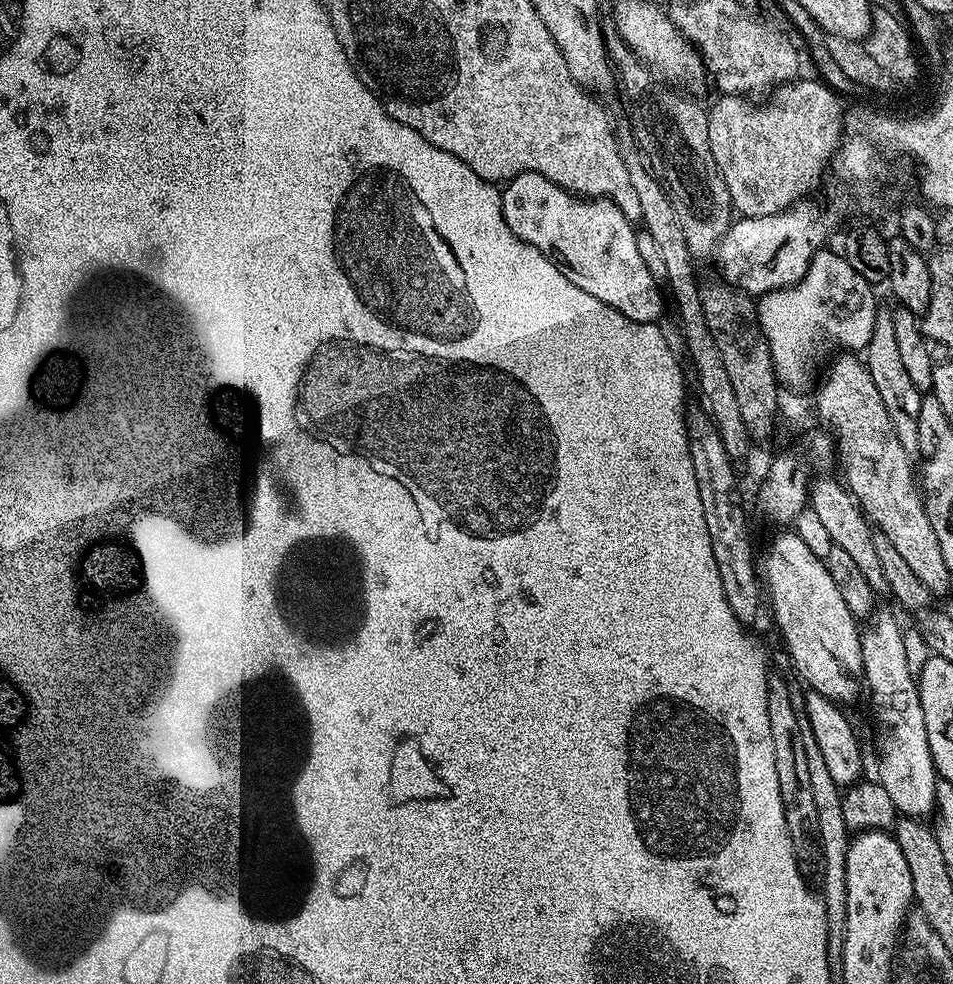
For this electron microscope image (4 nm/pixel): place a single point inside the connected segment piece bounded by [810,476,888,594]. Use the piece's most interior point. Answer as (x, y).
(848, 527)

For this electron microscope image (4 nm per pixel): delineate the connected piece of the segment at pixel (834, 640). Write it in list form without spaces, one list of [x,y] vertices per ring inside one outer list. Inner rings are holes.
[[[782,530],[770,544],[770,552],[766,556],[766,572],[762,574],[762,582],[766,587],[766,594],[770,596],[772,605],[770,611],[774,621],[775,631],[780,631],[780,636],[784,639],[782,644],[783,651],[787,652],[791,667],[796,667],[796,672],[802,679],[808,683],[807,687],[813,692],[822,694],[826,698],[835,700],[841,706],[848,706],[851,700],[856,700],[862,696],[862,681],[864,678],[864,667],[862,666],[862,642],[860,637],[862,635],[862,628],[857,617],[850,614],[850,609],[846,606],[846,601],[842,598],[842,593],[838,591],[838,586],[834,586],[834,578],[830,578],[830,570],[826,570],[823,560],[819,560],[814,554],[810,554],[810,549],[807,548],[806,542],[802,542],[802,538],[798,538],[798,534],[794,530]]]

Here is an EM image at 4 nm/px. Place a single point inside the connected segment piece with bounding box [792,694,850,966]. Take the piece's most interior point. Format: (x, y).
(833, 833)

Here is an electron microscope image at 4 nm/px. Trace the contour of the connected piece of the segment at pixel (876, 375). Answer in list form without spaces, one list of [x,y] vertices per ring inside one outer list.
[[[880,310],[876,313],[874,334],[870,334],[868,347],[863,349],[862,359],[868,367],[870,378],[874,378],[874,386],[882,397],[882,406],[886,406],[886,414],[890,414],[890,426],[894,426],[894,434],[898,434],[898,442],[906,446],[910,454],[918,453],[918,414],[922,410],[922,393],[918,386],[906,374],[902,366],[902,357],[898,351],[898,341],[894,339],[894,322],[892,313]]]

